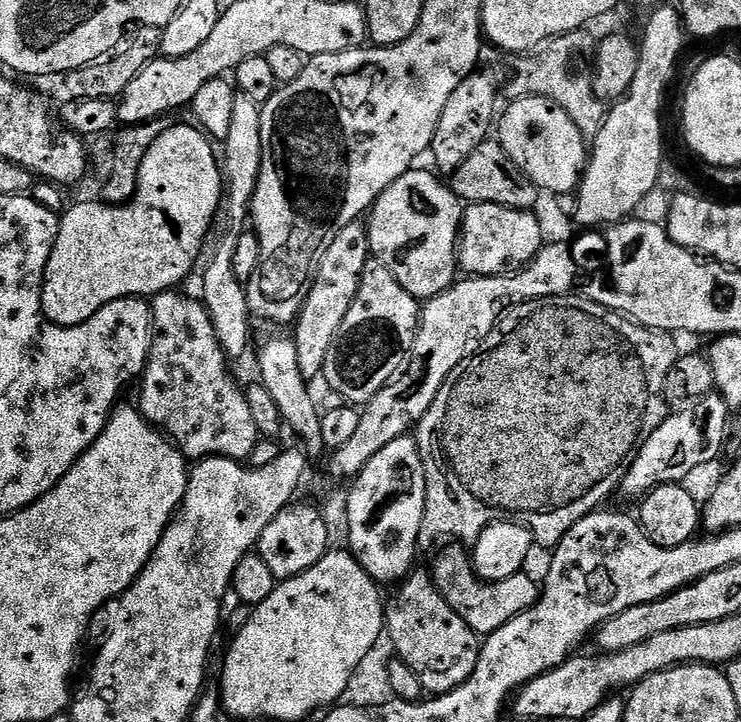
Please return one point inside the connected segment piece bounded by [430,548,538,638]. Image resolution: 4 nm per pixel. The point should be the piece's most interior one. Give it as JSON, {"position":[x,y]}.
{"position":[485,608]}

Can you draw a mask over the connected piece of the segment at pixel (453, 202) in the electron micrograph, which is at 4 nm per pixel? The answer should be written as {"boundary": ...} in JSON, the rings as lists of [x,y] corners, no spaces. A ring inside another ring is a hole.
{"boundary":[[[413,170],[402,174],[379,196],[367,217],[366,239],[375,263],[377,260],[379,267],[391,274],[417,302],[442,295],[452,287],[458,273],[462,201],[453,189],[451,192],[446,185],[439,184],[429,172]]]}

